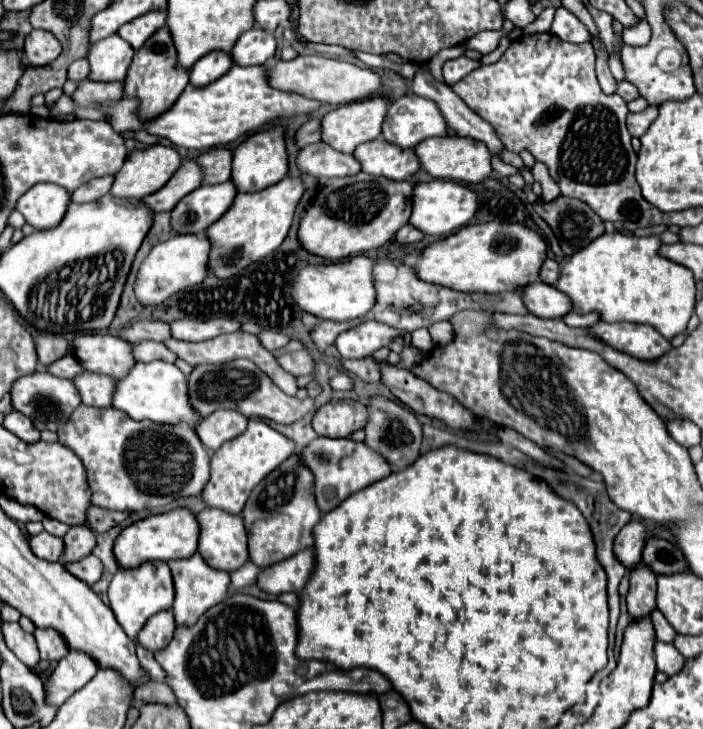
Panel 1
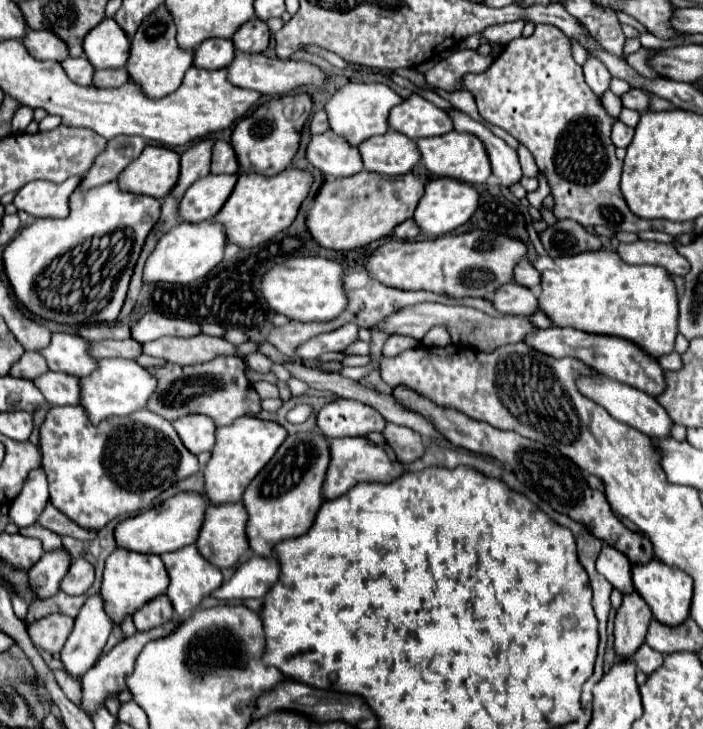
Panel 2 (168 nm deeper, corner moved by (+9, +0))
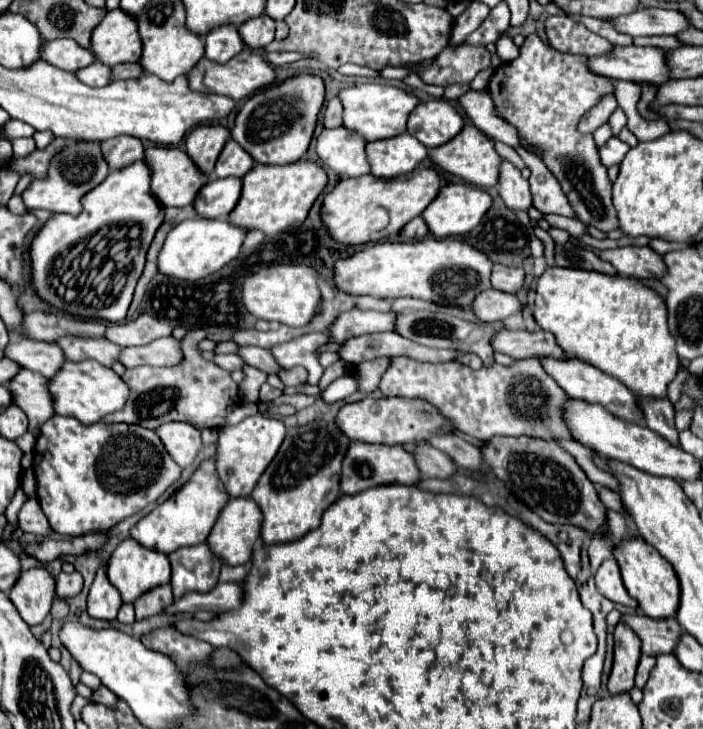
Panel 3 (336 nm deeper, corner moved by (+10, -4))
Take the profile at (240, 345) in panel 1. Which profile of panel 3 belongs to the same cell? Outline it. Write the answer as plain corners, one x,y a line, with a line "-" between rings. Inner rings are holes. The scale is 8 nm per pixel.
172,336
168,338
158,338
146,346
134,346
134,348
124,348
118,356
118,362
124,368
138,368
138,366
174,366
180,364
182,360
182,350
180,350
180,340
174,340

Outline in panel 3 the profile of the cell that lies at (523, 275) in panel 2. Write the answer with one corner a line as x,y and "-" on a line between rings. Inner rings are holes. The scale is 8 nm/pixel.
494,266
490,276
492,288
516,294
524,284
524,270
522,268
508,268
508,266

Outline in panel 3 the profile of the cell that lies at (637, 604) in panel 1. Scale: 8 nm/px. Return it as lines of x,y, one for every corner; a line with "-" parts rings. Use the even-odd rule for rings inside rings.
618,624
614,632
614,666
608,680
608,692
624,694
634,688
634,674
640,660
640,648
638,648
638,636
626,628
626,624

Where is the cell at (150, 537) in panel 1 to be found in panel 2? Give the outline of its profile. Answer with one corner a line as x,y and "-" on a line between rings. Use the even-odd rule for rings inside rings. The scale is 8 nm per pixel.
195,492
175,494
173,498
167,498
163,504
139,514
139,516
121,520
115,528
115,542
119,548
131,550
131,552
141,552
141,554
159,554
161,556
165,552
181,550
183,546
195,544
201,522
203,522
205,506
207,506
205,496
199,496

